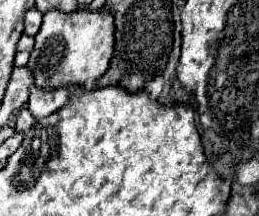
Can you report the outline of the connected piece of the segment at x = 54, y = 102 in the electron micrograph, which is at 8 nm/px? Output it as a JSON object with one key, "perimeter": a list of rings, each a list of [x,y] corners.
{"perimeter":[[[30,87],[30,99],[28,99],[28,111],[34,119],[48,117],[62,109],[70,99],[70,91],[62,87],[62,91],[38,91],[38,87]]]}

